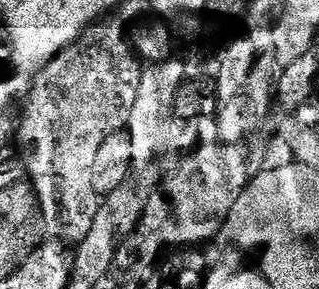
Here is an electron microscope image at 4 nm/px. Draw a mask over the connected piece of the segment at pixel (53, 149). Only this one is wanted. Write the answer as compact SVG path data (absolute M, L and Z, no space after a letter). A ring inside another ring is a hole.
M100 21L82 35L77 43L70 43L59 55L53 57L53 61L49 61L49 65L45 65L39 70L35 76L31 92L27 94L25 102L21 107L21 118L17 128L17 143L23 146L22 154L25 156L27 165L26 178L29 180L31 187L37 193L39 198L39 208L43 214L43 226L46 234L52 240L62 241L67 245L77 245L84 237L88 236L89 229L93 226L93 217L97 217L97 209L99 208L101 197L97 193L97 189L93 189L93 168L97 153L101 150L101 145L111 136L112 133L127 130L127 122L129 116L133 114L133 105L137 98L137 88L141 86L141 77L145 70L144 60L139 58L139 54L135 52L135 46L131 44L131 40L127 38L126 30L122 22L107 23L111 21Z

